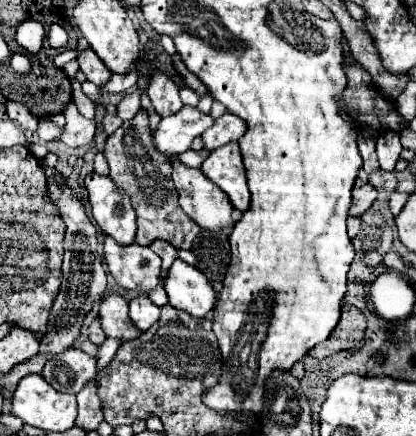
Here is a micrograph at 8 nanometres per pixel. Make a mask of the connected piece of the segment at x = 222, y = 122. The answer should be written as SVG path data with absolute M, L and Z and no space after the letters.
M224 113L214 121L210 129L206 129L206 133L202 133L202 141L208 151L214 151L230 141L240 139L244 133L246 133L246 123L232 113Z

